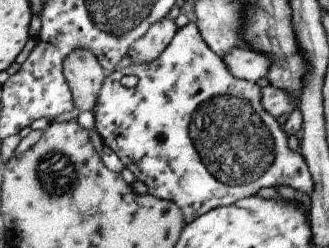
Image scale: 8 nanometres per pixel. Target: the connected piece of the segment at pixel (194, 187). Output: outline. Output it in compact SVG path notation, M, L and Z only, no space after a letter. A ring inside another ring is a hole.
M194 22L176 30L164 51L151 61L122 67L102 80L92 115L95 130L112 153L129 169L135 180L147 187L147 193L171 201L188 223L203 213L229 206L239 199L254 196L261 187L284 183L307 199L312 180L299 152L286 146L281 126L263 107L259 87L254 82L236 79L202 39ZM134 75L137 83L128 88L120 85L120 77Z

